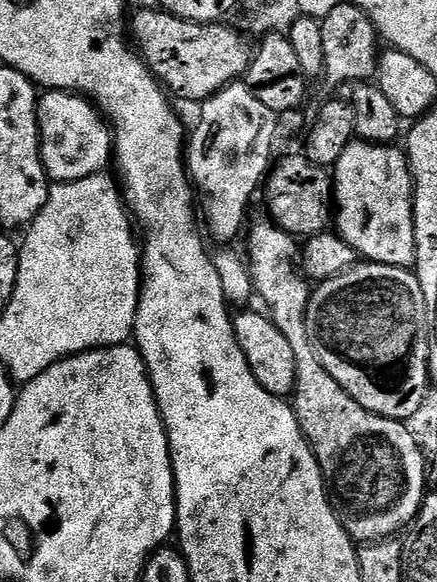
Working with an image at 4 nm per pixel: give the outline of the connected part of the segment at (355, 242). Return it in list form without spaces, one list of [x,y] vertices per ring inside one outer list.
[[[353,141],[339,157],[332,171],[334,196],[334,229],[337,236],[357,253],[359,258],[375,265],[409,269],[416,262],[416,220],[413,219],[415,181],[408,166],[407,154],[397,146],[372,145]]]

